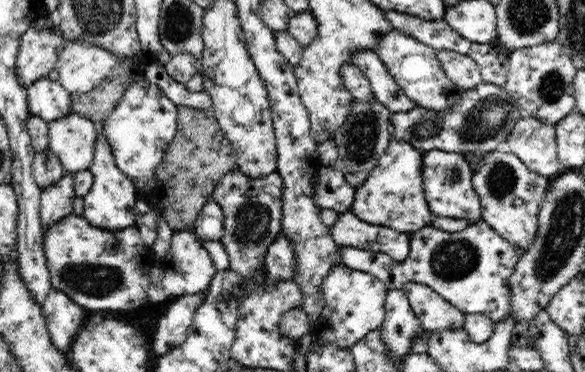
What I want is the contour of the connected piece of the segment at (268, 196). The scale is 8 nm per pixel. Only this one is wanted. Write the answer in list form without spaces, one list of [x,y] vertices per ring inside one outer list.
[[[234,168],[225,174],[210,196],[210,199],[222,207],[225,233],[220,241],[229,255],[229,268],[243,280],[252,280],[254,272],[265,266],[263,257],[268,253],[268,246],[283,228],[283,179],[277,172],[268,175],[264,179],[250,178]]]

